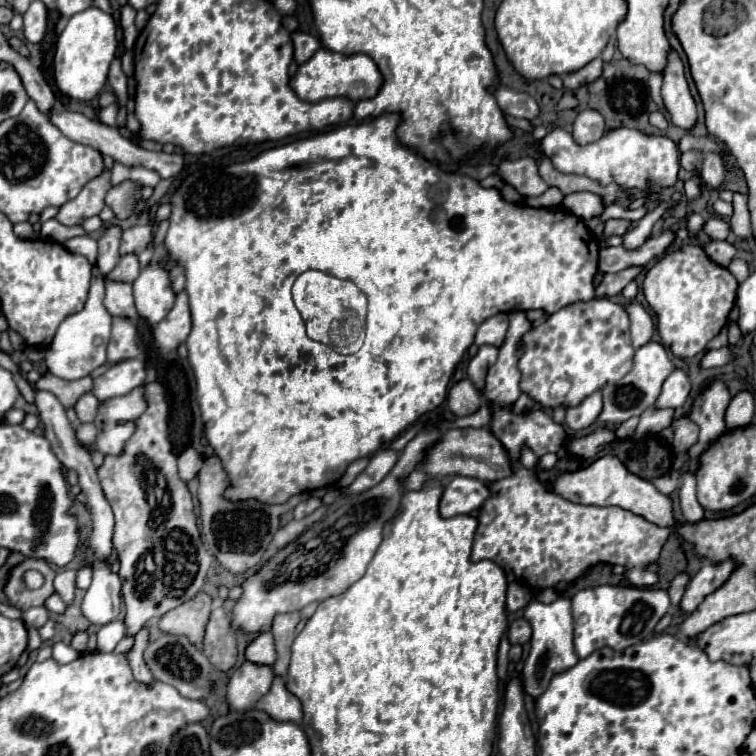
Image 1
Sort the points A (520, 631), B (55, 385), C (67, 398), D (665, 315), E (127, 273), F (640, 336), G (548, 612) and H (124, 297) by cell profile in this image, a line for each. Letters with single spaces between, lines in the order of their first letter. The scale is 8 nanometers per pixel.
A
B C
D
E
F
G
H

